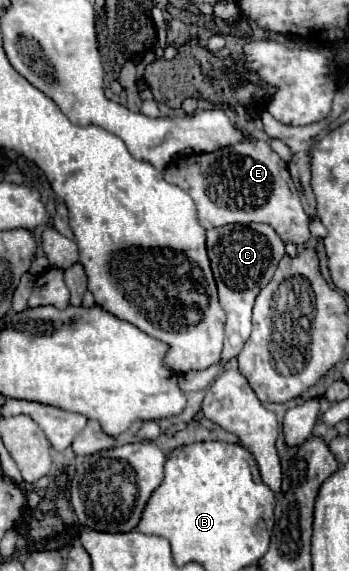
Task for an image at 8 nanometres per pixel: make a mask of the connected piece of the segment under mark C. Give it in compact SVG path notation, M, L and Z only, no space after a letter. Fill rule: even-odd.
M229 224L221 228L207 230L207 252L211 258L211 268L219 288L219 304L227 314L225 324L225 348L221 354L223 366L235 358L251 334L251 308L261 290L261 282L271 280L279 260L285 256L285 242L269 224Z

